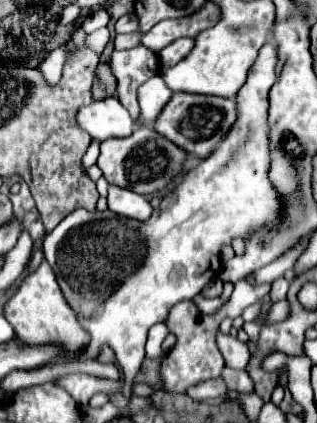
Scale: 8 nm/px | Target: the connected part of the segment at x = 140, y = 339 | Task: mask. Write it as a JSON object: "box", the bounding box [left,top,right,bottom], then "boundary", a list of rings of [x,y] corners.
{"box":[43,42,283,394],"boundary":[[[267,42],[249,70],[245,86],[237,92],[237,118],[229,128],[229,134],[225,134],[223,142],[197,168],[183,174],[181,182],[173,188],[173,192],[163,196],[159,208],[153,210],[149,220],[115,220],[115,214],[109,210],[75,210],[43,240],[43,254],[51,264],[69,306],[77,312],[81,326],[91,334],[91,342],[83,350],[85,356],[81,356],[81,360],[95,358],[101,346],[109,344],[125,374],[125,394],[143,364],[149,328],[163,322],[171,306],[181,300],[191,300],[217,276],[223,246],[229,246],[233,238],[249,240],[249,234],[257,234],[257,230],[263,228],[273,230],[273,226],[281,220],[283,198],[277,194],[267,176],[271,164],[267,94],[275,82],[275,64],[277,48],[273,42]]]}

